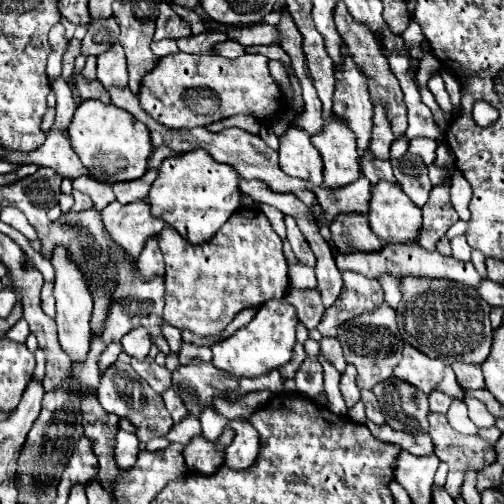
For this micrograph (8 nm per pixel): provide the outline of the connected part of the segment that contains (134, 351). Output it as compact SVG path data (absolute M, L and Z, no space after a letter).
M136 328L122 338L122 346L126 354L144 360L152 348L152 336L148 336L146 328Z

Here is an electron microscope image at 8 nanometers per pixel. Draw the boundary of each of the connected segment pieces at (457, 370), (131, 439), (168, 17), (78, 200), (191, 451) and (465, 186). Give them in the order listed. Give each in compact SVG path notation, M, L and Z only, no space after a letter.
M454 360L450 366L452 366L452 370L458 378L458 384L462 388L470 388L470 390L484 388L484 378L482 378L480 366L468 364L468 362L462 362L462 360Z
M118 430L116 446L114 446L114 460L118 468L130 468L138 456L138 438L136 434Z
M160 2L160 14L156 18L156 34L154 40L162 40L162 38L172 38L172 40L180 40L180 38L188 38L190 32L190 24L184 22L172 8L168 2Z
M74 189L72 196L75 202L70 212L80 212L93 207L93 202L88 195Z
M204 434L194 436L186 446L184 446L184 460L188 470L200 470L202 474L214 472L224 462L224 450L216 450L216 442L208 440Z
M454 170L452 172L452 206L458 212L460 220L470 218L470 210L468 210L470 198L472 198L472 190L470 190L468 180L458 170Z

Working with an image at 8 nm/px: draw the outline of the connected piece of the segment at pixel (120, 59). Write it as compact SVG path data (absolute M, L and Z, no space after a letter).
M114 44L108 52L98 56L98 80L106 90L128 86L126 56L120 44Z

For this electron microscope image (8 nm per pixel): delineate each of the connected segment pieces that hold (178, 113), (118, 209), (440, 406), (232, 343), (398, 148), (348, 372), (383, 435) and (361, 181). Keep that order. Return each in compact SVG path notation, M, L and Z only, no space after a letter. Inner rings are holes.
M182 52L162 56L156 68L144 76L138 92L140 106L156 122L174 130L208 126L234 114L250 114L268 122L276 118L274 102L280 98L280 88L268 72L268 58L262 54L246 54L236 60Z
M138 200L136 204L120 204L112 202L102 210L102 220L110 236L126 248L138 260L140 250L148 236L160 234L164 228L164 222L156 220L152 216L152 210L148 208L146 200Z
M430 392L430 410L432 412L446 414L452 402L454 402L452 396L444 396L444 392Z
M272 298L258 308L256 316L248 326L240 328L234 336L216 342L212 346L214 352L212 364L232 376L250 376L250 378L262 376L272 368L280 368L292 358L292 348L296 344L296 324L298 324L296 308L292 308L292 304L288 304L284 298L280 300Z
M406 136L396 138L396 140L392 142L392 148L390 148L390 158L392 158L392 160L398 160L400 156L406 154L406 150L408 150L408 138L406 138Z
M348 364L346 370L342 372L340 392L342 392L348 408L352 408L352 406L360 400L360 390L358 390L358 386L356 386L356 368L352 368L352 364Z
M367 420L366 426L371 431L371 434L378 440L383 442L398 442L400 446L404 446L404 450L406 450L406 444L404 444L404 440L408 438L408 436L416 436L416 434L408 434L407 432L395 431L388 424L377 425L374 422ZM402 436L406 436L406 438L402 438Z
M360 176L352 184L346 184L344 188L324 188L324 184L316 186L310 180L306 180L306 184L316 194L318 204L326 210L328 222L332 222L338 214L344 212L360 212L360 214L368 212L370 182L364 176Z

